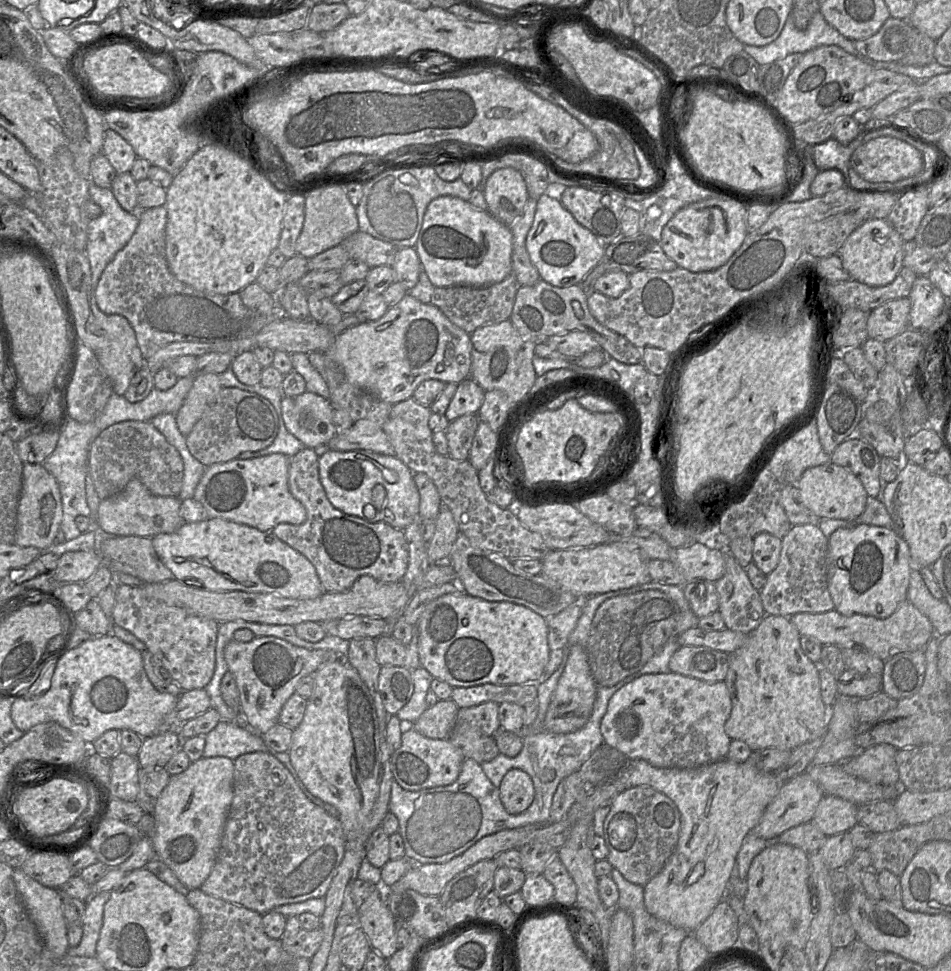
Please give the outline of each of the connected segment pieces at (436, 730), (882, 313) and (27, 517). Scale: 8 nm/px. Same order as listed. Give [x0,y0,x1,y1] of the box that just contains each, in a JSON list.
[[412,699,459,739],[867,297,909,342],[14,463,62,549]]

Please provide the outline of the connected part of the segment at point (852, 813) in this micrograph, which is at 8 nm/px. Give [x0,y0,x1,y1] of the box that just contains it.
[811,795,858,837]

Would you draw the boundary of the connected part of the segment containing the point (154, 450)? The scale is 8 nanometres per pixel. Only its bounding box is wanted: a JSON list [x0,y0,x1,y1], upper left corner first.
[88,421,184,500]

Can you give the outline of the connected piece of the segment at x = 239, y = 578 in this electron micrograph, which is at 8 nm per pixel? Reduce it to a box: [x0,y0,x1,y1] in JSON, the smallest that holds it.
[151,517,326,599]

